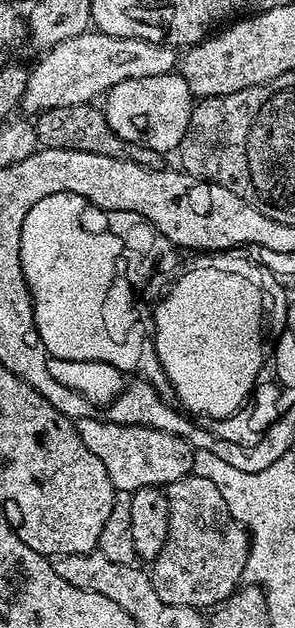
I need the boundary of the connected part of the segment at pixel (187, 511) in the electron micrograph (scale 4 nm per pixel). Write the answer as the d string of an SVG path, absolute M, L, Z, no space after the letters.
M188 475L166 485L165 492L169 503L169 535L165 539L165 547L161 547L161 555L157 555L149 565L153 591L157 591L157 596L165 599L165 603L200 611L218 607L240 588L244 580L249 534L229 511L225 499L221 499L221 491L217 491L217 486L209 483L209 479Z

